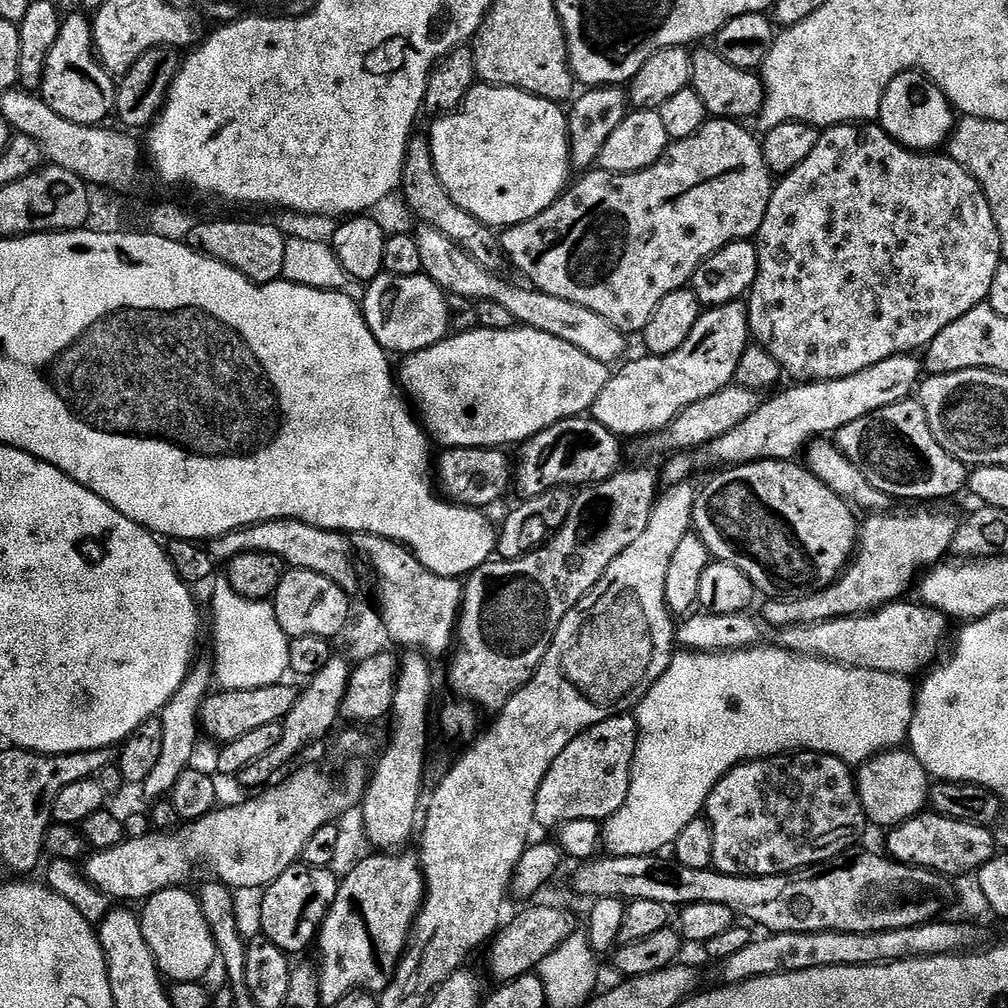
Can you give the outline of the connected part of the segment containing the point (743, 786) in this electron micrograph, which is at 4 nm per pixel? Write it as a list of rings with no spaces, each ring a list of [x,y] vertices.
[[[803,750],[797,751],[795,754],[781,754],[769,756],[763,760],[745,762],[729,770],[718,782],[718,786],[714,786],[714,790],[710,794],[706,805],[706,819],[711,824],[714,834],[712,868],[731,876],[781,876],[801,868],[810,868],[813,864],[835,861],[841,854],[849,851],[847,848],[863,834],[864,827],[869,827],[870,824],[868,817],[864,815],[864,807],[860,804],[860,795],[856,792],[856,777],[853,769],[849,765],[843,764],[838,758],[827,756],[825,752]]]

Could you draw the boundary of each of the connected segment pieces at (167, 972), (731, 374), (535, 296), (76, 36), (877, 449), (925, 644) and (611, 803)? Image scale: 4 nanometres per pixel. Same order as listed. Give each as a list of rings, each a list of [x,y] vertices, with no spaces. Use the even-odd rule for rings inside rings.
[[[184,886],[162,890],[158,894],[151,896],[148,900],[143,901],[142,908],[144,908],[144,912],[141,911],[139,913],[142,934],[154,954],[156,967],[172,982],[190,983],[192,981],[203,981],[205,979],[203,976],[211,970],[212,963],[215,965],[218,960],[216,943],[210,934],[208,923],[200,909],[199,899],[193,893],[191,896],[187,892],[188,890]]]
[[[744,300],[701,311],[698,326],[690,330],[690,338],[674,354],[648,354],[646,358],[627,361],[595,400],[591,417],[620,438],[644,438],[664,431],[686,406],[708,398],[735,381],[738,361],[749,343],[748,305]]]
[[[420,226],[417,229],[414,235],[419,257],[422,258],[423,275],[432,279],[448,296],[461,296],[471,302],[498,302],[498,306],[506,306],[506,310],[510,310],[517,325],[533,328],[542,334],[554,334],[554,338],[562,338],[562,342],[578,346],[582,354],[590,354],[590,358],[603,364],[616,366],[625,359],[624,351],[628,348],[629,337],[610,322],[606,322],[602,314],[594,314],[594,310],[586,310],[586,306],[578,306],[578,302],[554,298],[554,294],[546,294],[531,286],[519,288],[518,285],[487,272],[474,257],[467,256],[469,253],[465,249],[452,244],[437,228]]]
[[[72,16],[63,21],[60,33],[50,50],[44,64],[44,77],[38,89],[39,95],[54,110],[54,114],[62,114],[70,122],[78,122],[89,126],[100,126],[107,116],[113,115],[116,107],[117,81],[100,65],[92,46],[91,35],[84,36],[80,31],[86,24],[78,17]]]
[[[916,398],[904,399],[902,401],[894,402],[893,405],[883,406],[882,409],[874,410],[873,413],[866,414],[865,417],[858,418],[857,421],[842,426],[840,431],[835,433],[834,443],[836,447],[844,451],[844,456],[846,458],[850,458],[850,462],[854,462],[854,466],[858,466],[858,470],[862,470],[862,474],[866,474],[866,482],[870,482],[870,486],[874,486],[874,490],[882,490],[882,494],[893,497],[897,501],[920,500],[916,502],[928,502],[924,500],[944,500],[947,496],[956,496],[960,491],[964,492],[968,482],[969,469],[960,460],[955,460],[955,458],[940,445],[939,435],[937,435],[930,426],[924,404],[921,403],[921,401],[916,401]]]
[[[904,603],[887,604],[885,608],[877,608],[865,616],[847,616],[821,624],[799,624],[793,628],[782,628],[775,633],[775,643],[788,652],[799,652],[835,664],[845,664],[847,668],[916,678],[927,673],[937,663],[936,655],[944,644],[950,620],[936,608],[927,607],[923,603]]]
[[[621,714],[595,724],[593,728],[585,728],[584,733],[550,766],[546,778],[542,778],[542,786],[536,791],[534,814],[539,827],[559,829],[561,825],[577,822],[578,819],[590,819],[599,822],[606,821],[618,810],[622,810],[622,802],[626,802],[626,794],[632,781],[632,763],[636,753],[636,742],[640,739],[640,729],[636,727],[636,718],[632,714]]]

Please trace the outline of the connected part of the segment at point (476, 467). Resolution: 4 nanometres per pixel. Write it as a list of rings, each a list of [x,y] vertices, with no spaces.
[[[450,448],[441,453],[435,461],[434,472],[438,477],[439,491],[453,504],[460,504],[464,508],[488,510],[491,504],[498,503],[507,494],[508,488],[510,492],[513,487],[514,460],[512,456],[511,458],[507,456],[504,448]]]

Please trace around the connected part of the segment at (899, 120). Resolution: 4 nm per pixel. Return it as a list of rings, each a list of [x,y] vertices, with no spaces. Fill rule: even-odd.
[[[913,70],[898,74],[890,82],[890,86],[886,86],[886,94],[882,94],[879,127],[884,129],[891,140],[896,140],[913,152],[931,153],[939,149],[936,148],[939,144],[940,147],[947,145],[957,123],[957,113],[946,93],[922,72]]]

